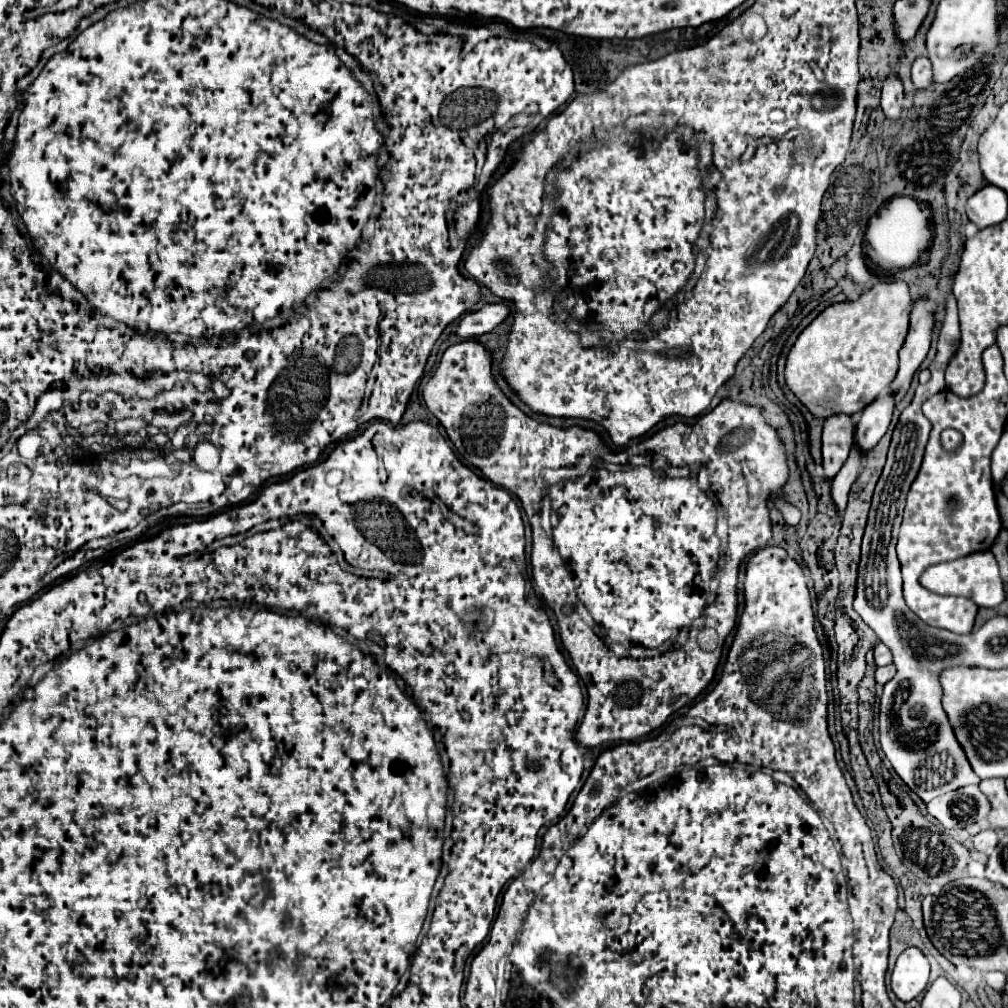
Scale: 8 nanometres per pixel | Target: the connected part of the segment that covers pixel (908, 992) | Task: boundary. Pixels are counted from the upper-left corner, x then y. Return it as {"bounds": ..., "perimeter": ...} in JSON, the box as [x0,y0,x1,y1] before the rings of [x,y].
{"bounds":[892,947,930,1001],"perimeter":[[[908,947],[896,961],[896,967],[892,971],[892,991],[898,999],[910,1001],[916,995],[924,991],[928,985],[930,975],[930,963],[926,955],[918,947]]]}

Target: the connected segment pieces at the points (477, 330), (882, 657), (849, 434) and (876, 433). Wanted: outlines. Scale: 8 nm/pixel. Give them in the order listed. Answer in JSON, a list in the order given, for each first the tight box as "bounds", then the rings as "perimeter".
[{"bounds":[456,303,510,339],"perimeter":[[[490,303],[490,305],[484,305],[478,311],[466,313],[460,319],[460,325],[458,325],[456,333],[462,339],[480,337],[480,335],[492,331],[498,323],[502,323],[508,317],[508,313],[510,313],[510,309],[508,309],[506,303]]]},{"bounds":[874,643,892,665],"perimeter":[[[878,643],[874,647],[874,659],[876,659],[876,665],[890,665],[892,663],[892,653],[884,643]]]},{"bounds":[822,415,854,479],"perimeter":[[[832,415],[824,421],[822,433],[822,457],[824,457],[824,477],[832,479],[854,445],[854,421],[850,415]]]},{"bounds":[856,393,896,451],"perimeter":[[[888,393],[888,395],[880,395],[868,407],[864,407],[856,425],[856,445],[862,451],[870,451],[882,439],[882,435],[890,425],[894,405],[896,405],[896,397],[894,393]]]}]

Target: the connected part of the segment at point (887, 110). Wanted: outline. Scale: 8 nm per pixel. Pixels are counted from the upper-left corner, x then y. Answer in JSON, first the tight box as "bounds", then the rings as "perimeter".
{"bounds":[880,77,904,121],"perimeter":[[[888,77],[884,81],[884,87],[882,87],[882,99],[880,99],[880,105],[882,105],[882,111],[888,119],[896,121],[902,113],[902,101],[904,101],[904,87],[902,87],[902,81],[898,77]]]}

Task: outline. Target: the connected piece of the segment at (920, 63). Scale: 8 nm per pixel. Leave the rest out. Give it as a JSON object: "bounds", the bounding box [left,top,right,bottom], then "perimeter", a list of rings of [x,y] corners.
{"bounds":[912,57,932,89],"perimeter":[[[918,57],[912,65],[912,83],[916,89],[926,89],[932,85],[932,65],[928,57]]]}

